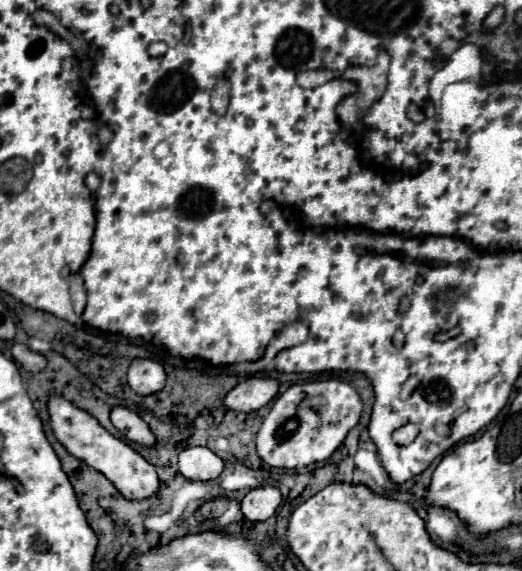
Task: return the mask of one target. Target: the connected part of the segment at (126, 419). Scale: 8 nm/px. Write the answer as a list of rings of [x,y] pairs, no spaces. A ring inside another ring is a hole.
[[[116,406],[116,408],[112,408],[110,418],[112,418],[112,424],[118,428],[118,432],[124,434],[126,440],[142,444],[146,448],[158,448],[156,436],[152,436],[152,430],[136,412]]]

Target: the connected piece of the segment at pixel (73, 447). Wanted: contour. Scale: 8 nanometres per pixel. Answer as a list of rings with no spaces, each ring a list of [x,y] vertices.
[[[58,394],[50,396],[48,412],[50,412],[52,430],[56,438],[60,440],[60,444],[64,444],[68,452],[72,452],[76,458],[84,460],[88,466],[102,472],[126,500],[146,500],[158,492],[160,480],[152,464],[148,464],[126,442],[122,442],[120,438],[114,438],[108,430],[104,430],[88,412],[80,410],[78,406],[74,406],[72,402],[64,400]]]

